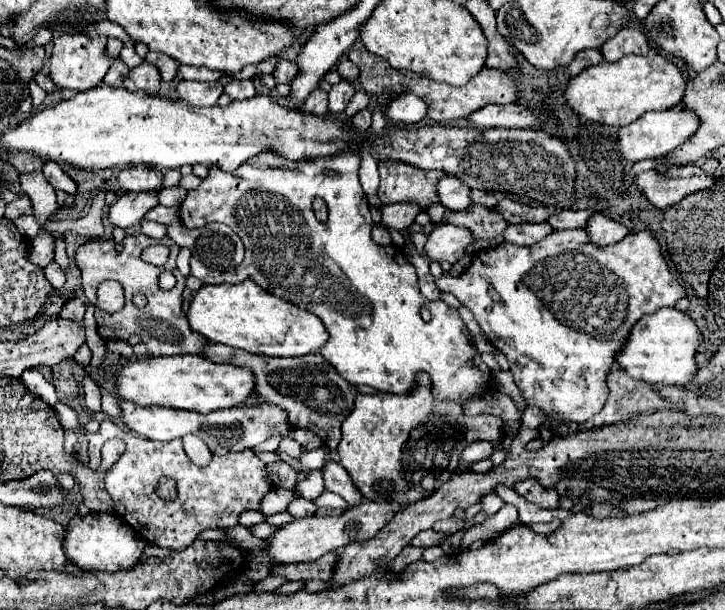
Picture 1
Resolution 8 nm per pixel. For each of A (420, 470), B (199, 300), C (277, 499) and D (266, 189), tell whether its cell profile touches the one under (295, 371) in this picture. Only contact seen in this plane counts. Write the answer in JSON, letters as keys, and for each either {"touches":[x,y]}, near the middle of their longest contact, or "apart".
{"A":{"touches":[343,421]},"B":{"touches":[260,354]},"C":"apart","D":{"touches":[336,370]}}

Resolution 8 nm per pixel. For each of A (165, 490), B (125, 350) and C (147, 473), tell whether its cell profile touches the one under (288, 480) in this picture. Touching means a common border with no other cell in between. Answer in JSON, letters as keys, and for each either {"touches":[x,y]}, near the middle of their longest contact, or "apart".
{"A":"apart","B":"apart","C":{"touches":[267,477]}}

